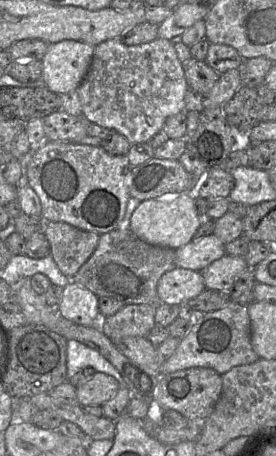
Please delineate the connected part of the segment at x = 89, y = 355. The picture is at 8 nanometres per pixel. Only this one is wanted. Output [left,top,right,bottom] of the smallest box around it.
[67,339,126,387]

